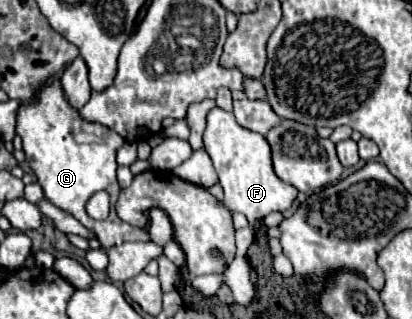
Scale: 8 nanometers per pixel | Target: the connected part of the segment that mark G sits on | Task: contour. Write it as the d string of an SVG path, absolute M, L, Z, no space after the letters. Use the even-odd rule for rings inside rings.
M50 76L38 88L34 100L20 104L16 114L16 134L22 138L26 160L36 174L44 196L54 206L70 212L84 228L94 232L102 248L112 248L124 240L150 240L150 234L144 228L120 222L114 212L114 202L120 192L116 182L116 150L124 144L124 138L108 126L86 122L80 112L68 104L60 78ZM98 190L106 190L110 194L110 216L106 220L94 220L84 210L86 200Z

